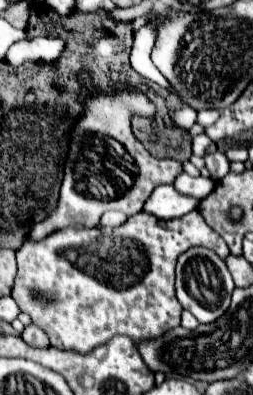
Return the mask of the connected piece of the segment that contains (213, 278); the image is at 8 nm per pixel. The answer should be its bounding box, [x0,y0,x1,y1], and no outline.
[175,246,235,324]

